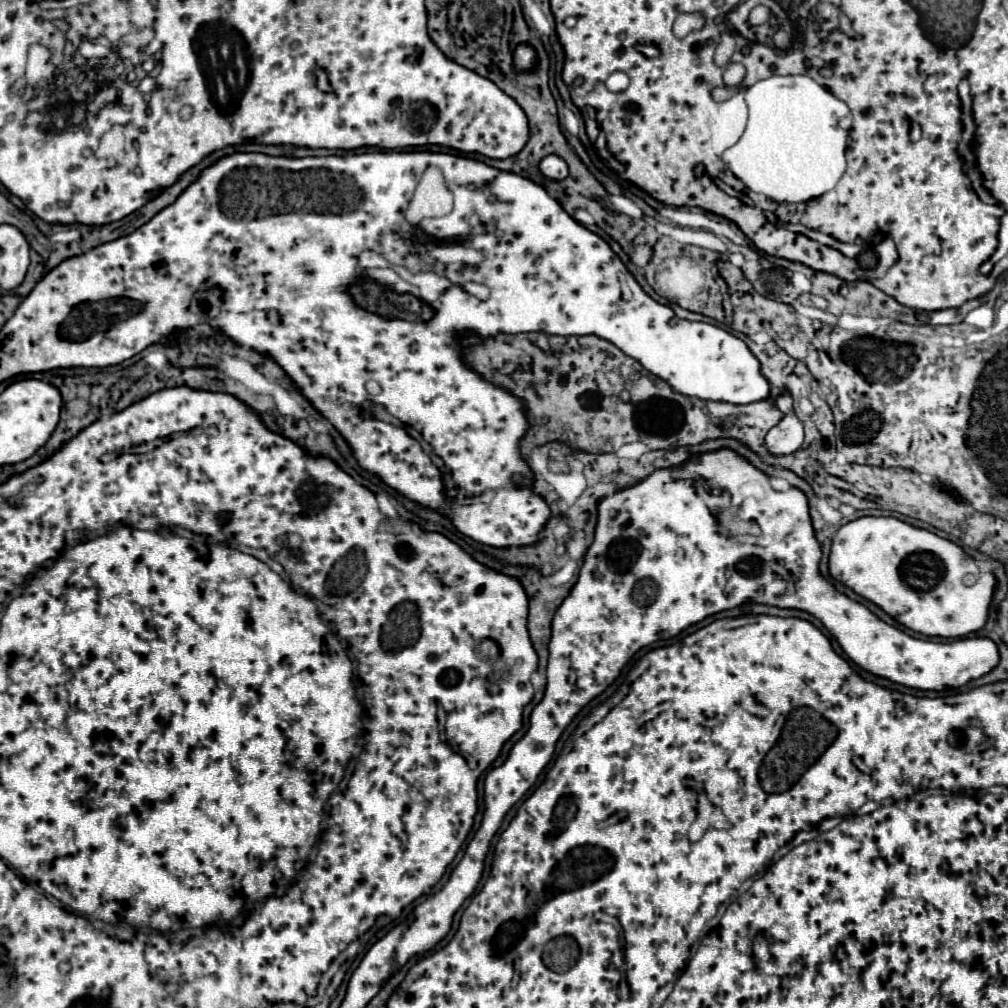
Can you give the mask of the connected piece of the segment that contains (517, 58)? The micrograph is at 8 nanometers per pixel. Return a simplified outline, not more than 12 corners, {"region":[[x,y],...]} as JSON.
{"region":[[530,43],[514,49],[514,67],[532,71],[538,63],[536,49]]}

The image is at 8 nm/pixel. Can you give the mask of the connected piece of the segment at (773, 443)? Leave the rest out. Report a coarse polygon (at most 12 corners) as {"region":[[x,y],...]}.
{"region":[[802,423],[776,427],[766,435],[766,447],[774,455],[800,449]]}

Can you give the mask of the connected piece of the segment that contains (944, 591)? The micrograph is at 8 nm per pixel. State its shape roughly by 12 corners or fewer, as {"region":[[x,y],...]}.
{"region":[[896,517],[832,539],[830,575],[926,637],[982,629],[996,575]]}

